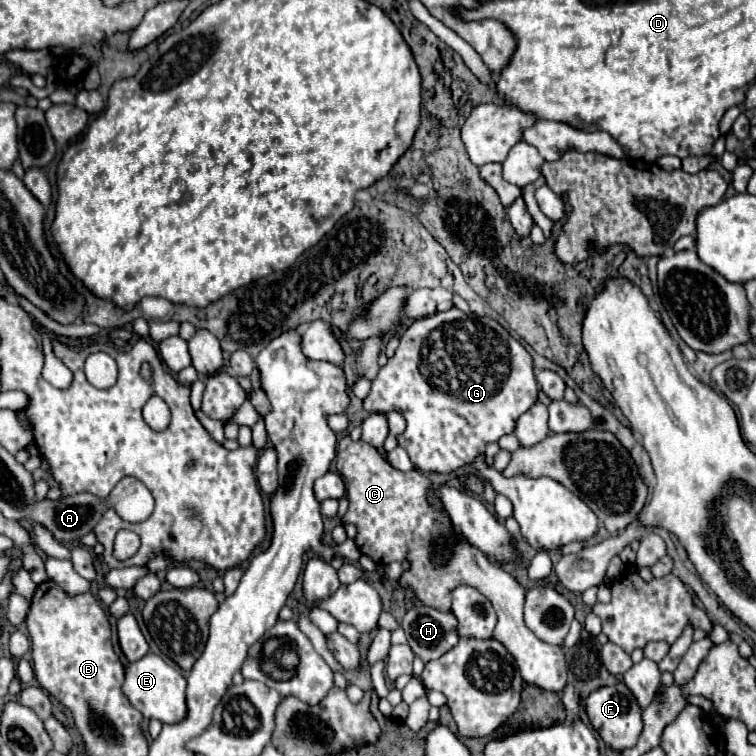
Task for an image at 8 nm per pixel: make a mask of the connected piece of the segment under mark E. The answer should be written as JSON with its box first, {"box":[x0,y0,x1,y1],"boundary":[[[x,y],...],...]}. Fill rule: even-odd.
{"box":[122,652,186,724],"boundary":[[[148,652],[144,658],[130,662],[126,666],[122,692],[146,720],[156,718],[164,724],[172,724],[186,716],[186,678],[176,664],[167,663],[161,655]]]}

